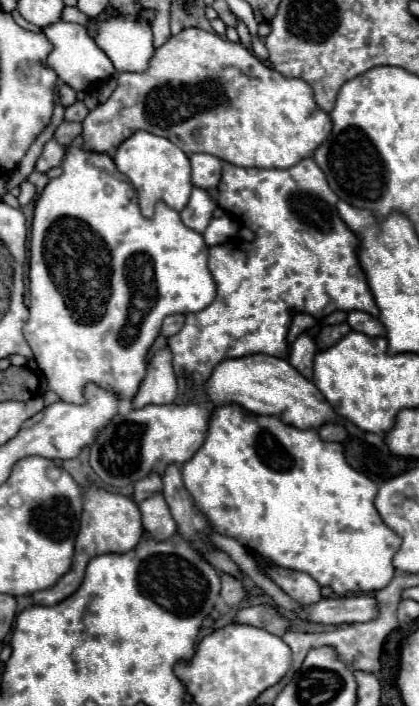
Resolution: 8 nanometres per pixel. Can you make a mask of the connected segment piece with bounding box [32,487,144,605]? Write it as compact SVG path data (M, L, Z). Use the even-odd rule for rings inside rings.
M96 487L84 489L84 525L80 525L80 533L76 537L74 563L72 563L70 571L64 577L60 577L52 587L36 591L32 595L34 603L38 603L38 605L60 603L70 593L74 593L74 589L78 589L78 585L82 583L82 577L84 577L84 569L90 563L90 559L94 559L102 553L128 553L130 549L134 549L134 545L138 545L138 541L142 541L142 537L144 537L144 527L142 527L140 509L132 499L128 499L124 495L108 493L108 491L96 489Z

